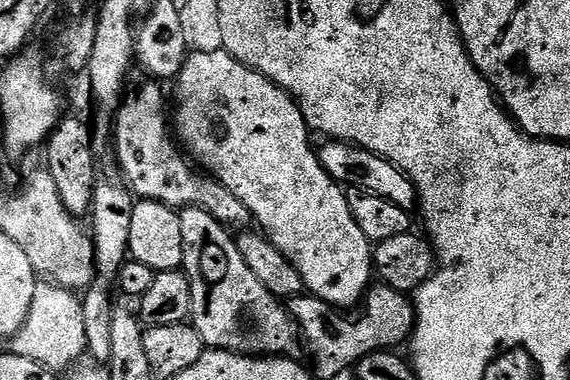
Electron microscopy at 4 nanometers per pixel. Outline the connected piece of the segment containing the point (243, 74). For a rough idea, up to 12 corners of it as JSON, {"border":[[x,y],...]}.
{"border":[[191,51],[181,147],[305,291],[347,310],[375,275],[298,101]]}

